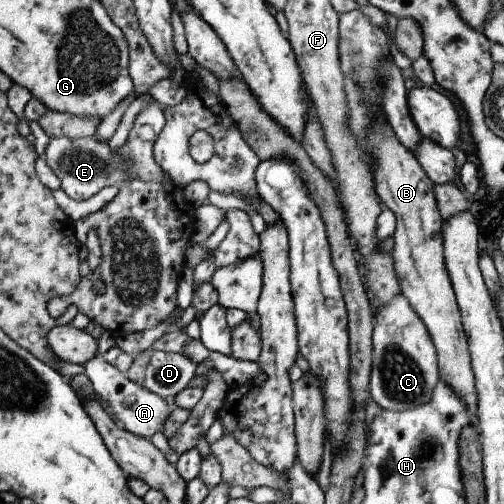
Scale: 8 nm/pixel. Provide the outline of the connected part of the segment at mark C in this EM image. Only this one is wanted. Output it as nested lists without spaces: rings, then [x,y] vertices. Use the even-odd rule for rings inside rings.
[[[402,294],[383,307],[376,306],[373,317],[373,363],[369,394],[382,409],[402,412],[428,404],[440,382],[437,354],[424,321]]]

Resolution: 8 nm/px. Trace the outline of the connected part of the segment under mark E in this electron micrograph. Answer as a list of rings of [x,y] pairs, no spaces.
[[[155,101],[155,103],[138,115],[128,140],[117,151],[110,148],[108,141],[101,141],[96,137],[81,139],[56,137],[50,139],[44,158],[58,178],[61,179],[62,188],[73,199],[79,201],[90,200],[106,187],[118,184],[124,185],[126,181],[131,181],[132,179],[159,183],[176,183],[174,177],[169,172],[166,172],[166,169],[158,162],[155,154],[158,136],[155,136],[152,140],[144,140],[140,136],[142,128],[144,130],[154,130],[157,134],[161,134],[166,125],[165,108]]]

